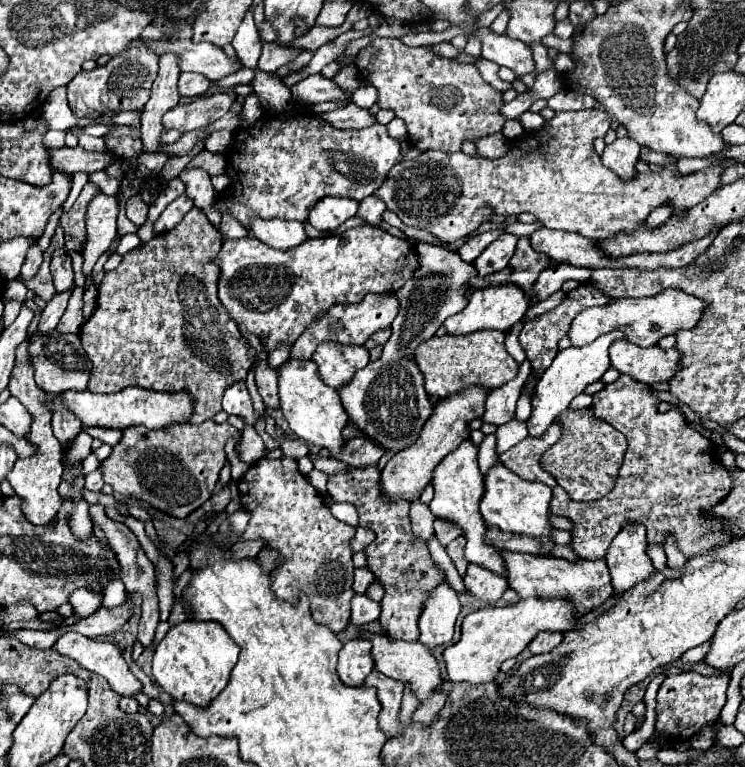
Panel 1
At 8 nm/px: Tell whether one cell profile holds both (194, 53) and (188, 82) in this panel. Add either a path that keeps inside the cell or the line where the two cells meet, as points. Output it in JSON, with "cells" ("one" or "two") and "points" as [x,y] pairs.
{"cells":"two","points":[[182,72],[198,73],[204,75],[207,79],[210,79],[212,82],[214,82]]}

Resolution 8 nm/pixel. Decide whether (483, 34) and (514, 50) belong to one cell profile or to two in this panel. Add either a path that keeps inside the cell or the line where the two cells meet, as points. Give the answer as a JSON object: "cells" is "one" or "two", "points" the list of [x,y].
{"cells":"one","points":[[498,44]]}

